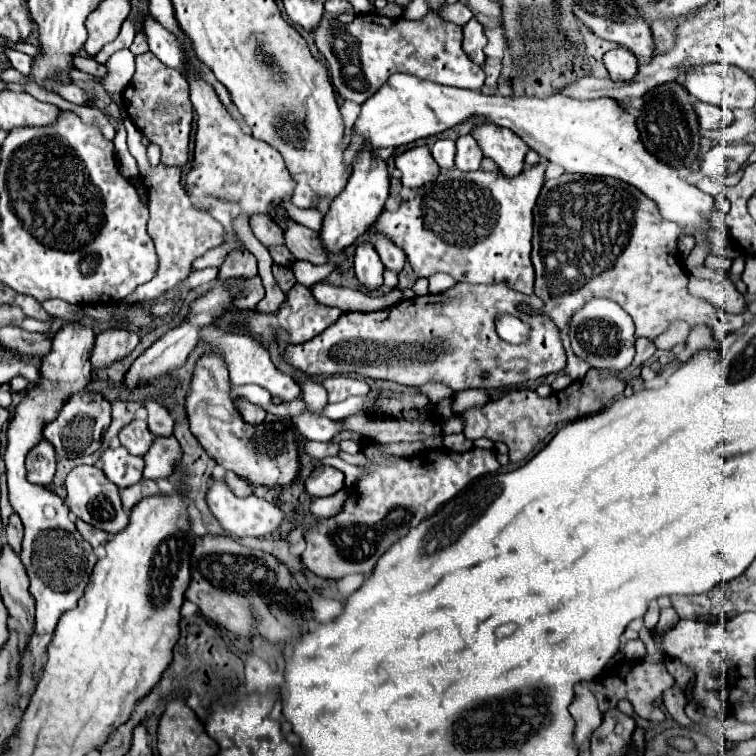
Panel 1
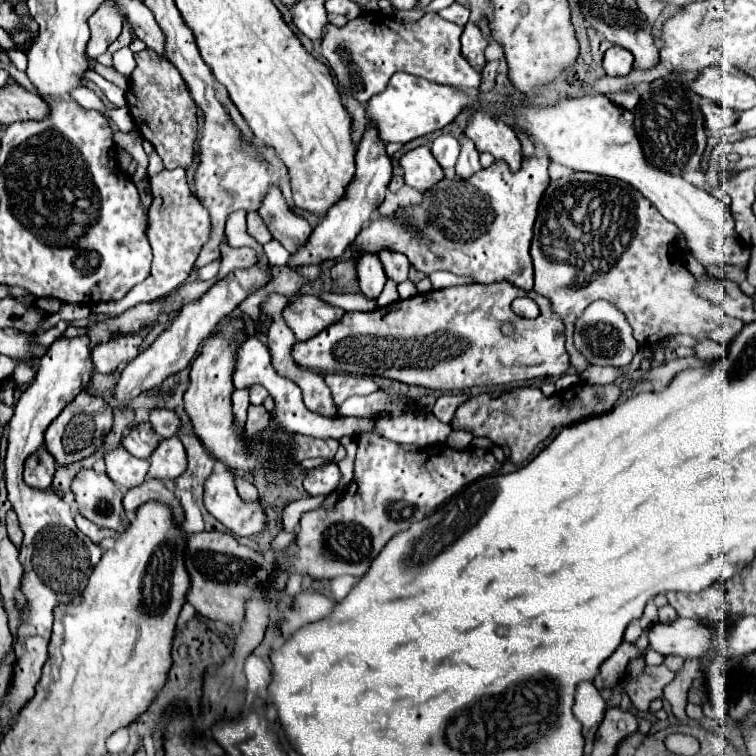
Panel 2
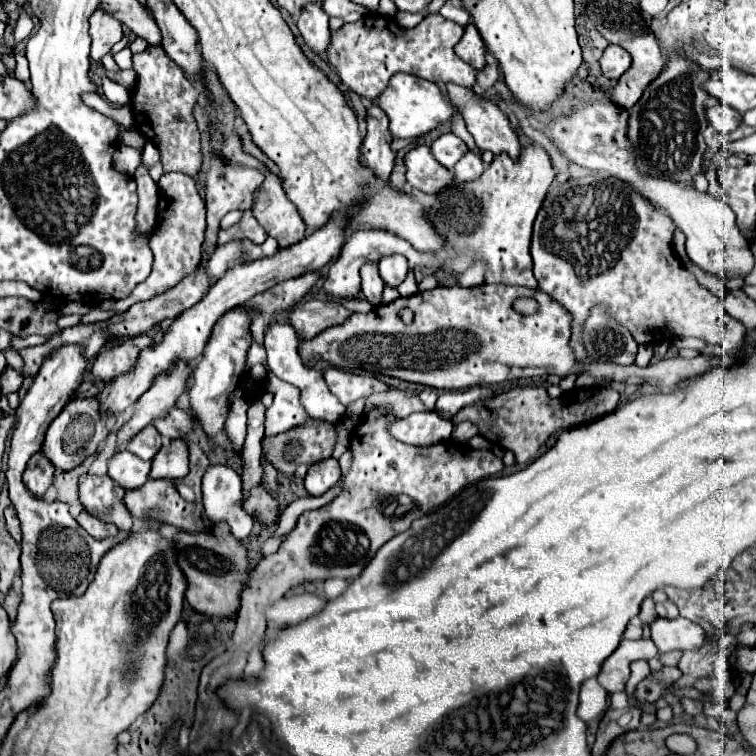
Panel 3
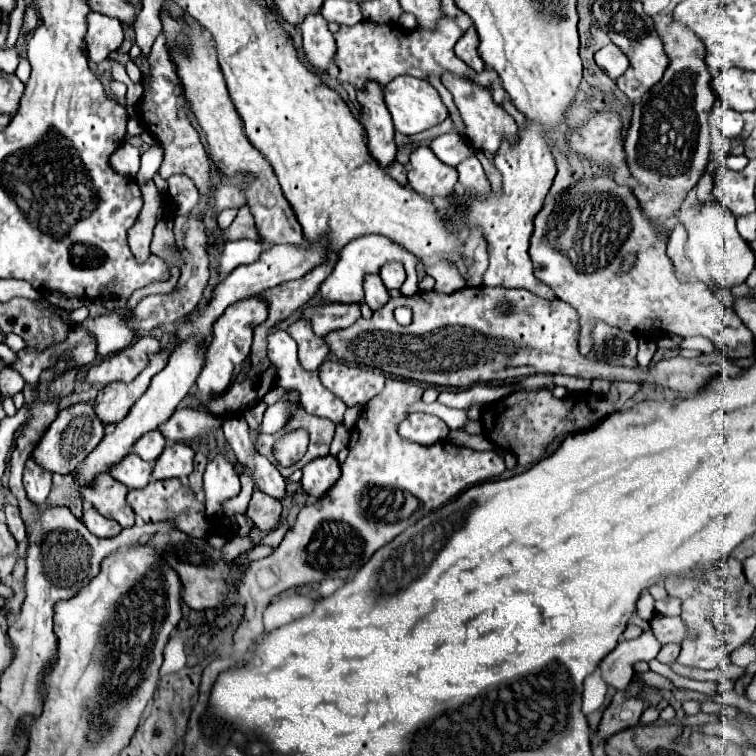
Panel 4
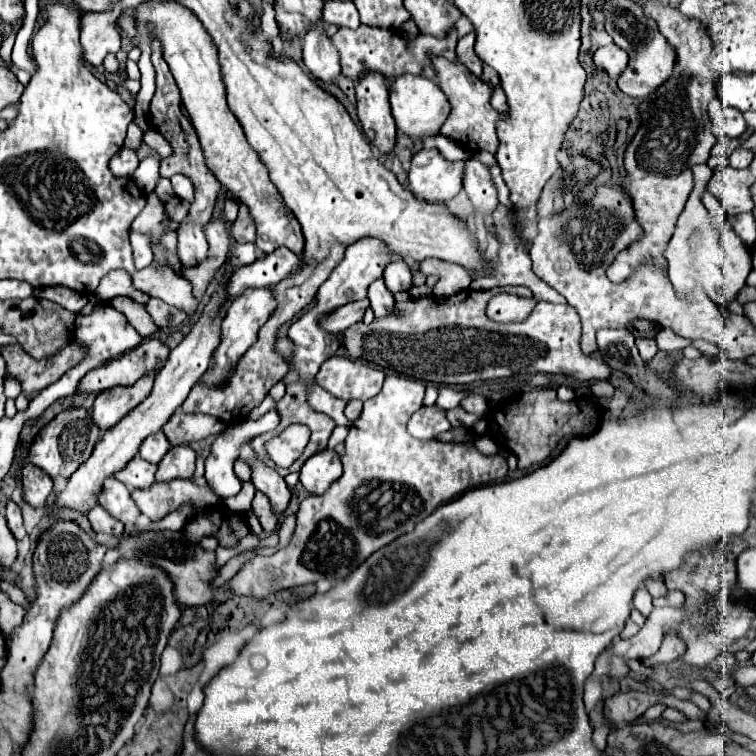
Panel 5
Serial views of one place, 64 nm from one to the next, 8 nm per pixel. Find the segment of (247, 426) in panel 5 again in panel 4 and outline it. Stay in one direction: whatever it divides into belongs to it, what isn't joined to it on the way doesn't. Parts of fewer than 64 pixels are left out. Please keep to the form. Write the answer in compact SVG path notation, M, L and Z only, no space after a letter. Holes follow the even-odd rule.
M282 398L278 404L274 404L272 408L268 408L264 412L264 418L258 426L258 432L266 432L266 434L274 434L278 432L284 424L286 424L286 418L292 416L292 406ZM218 452L204 472L206 516L222 516L222 500L234 498L240 492L240 478L234 472L226 452Z

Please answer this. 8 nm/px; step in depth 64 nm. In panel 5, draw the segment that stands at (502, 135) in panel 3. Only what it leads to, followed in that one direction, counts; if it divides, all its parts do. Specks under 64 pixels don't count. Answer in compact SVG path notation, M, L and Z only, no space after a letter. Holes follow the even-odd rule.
M434 56L432 66L434 66L436 76L438 76L438 86L444 90L444 94L448 96L448 100L452 104L452 114L444 122L439 134L456 140L468 152L488 150L488 152L496 154L496 150L498 150L496 120L500 118L500 112L496 112L490 106L492 88L486 82L482 82L480 78L476 78L474 74L466 72L466 66L462 66L460 62L450 62L442 56Z

